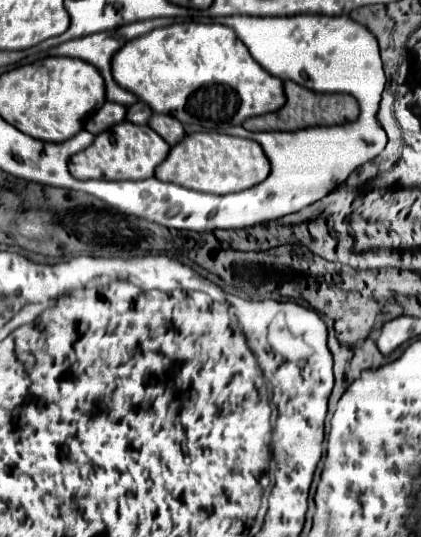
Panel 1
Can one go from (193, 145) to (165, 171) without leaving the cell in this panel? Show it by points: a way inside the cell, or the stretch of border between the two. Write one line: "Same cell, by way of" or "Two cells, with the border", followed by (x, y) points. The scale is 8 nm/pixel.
Same cell, by way of (182, 156), (168, 168)

